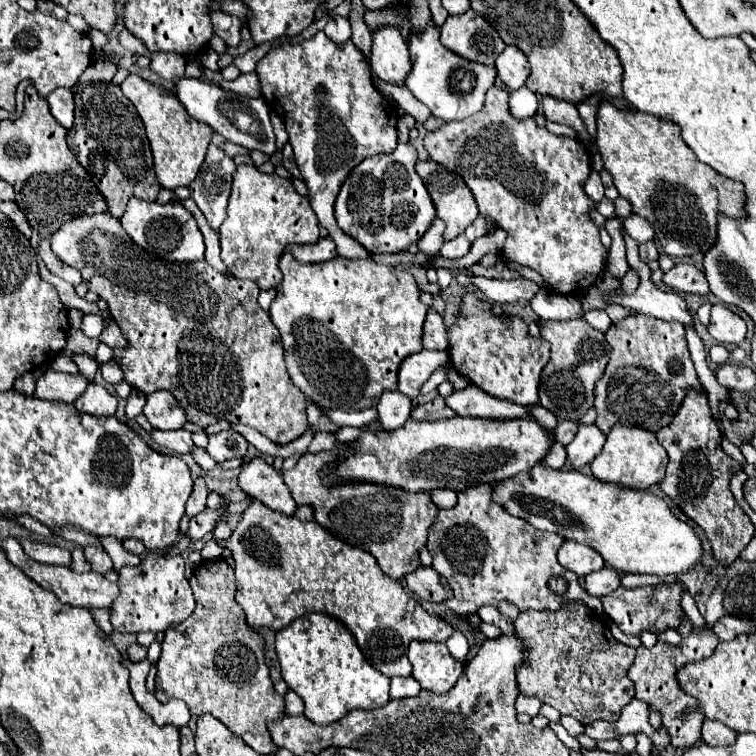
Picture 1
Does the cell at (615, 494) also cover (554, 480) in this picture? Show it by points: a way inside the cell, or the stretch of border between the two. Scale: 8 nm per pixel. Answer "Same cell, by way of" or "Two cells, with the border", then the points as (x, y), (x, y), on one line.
Same cell, by way of (589, 494)

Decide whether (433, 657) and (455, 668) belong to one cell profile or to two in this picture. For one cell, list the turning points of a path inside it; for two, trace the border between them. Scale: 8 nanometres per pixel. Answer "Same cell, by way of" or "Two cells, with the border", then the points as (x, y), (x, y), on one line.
Same cell, by way of (443, 664)

